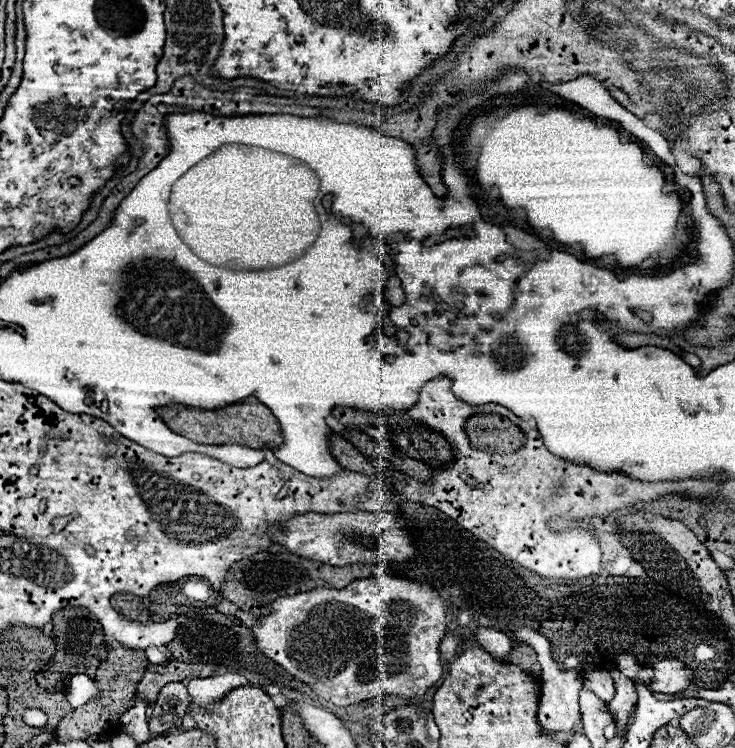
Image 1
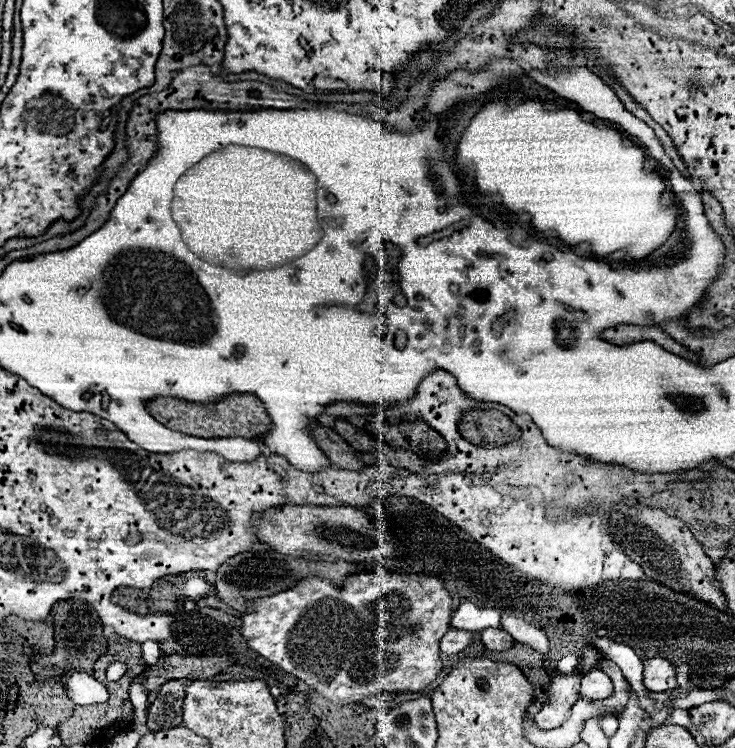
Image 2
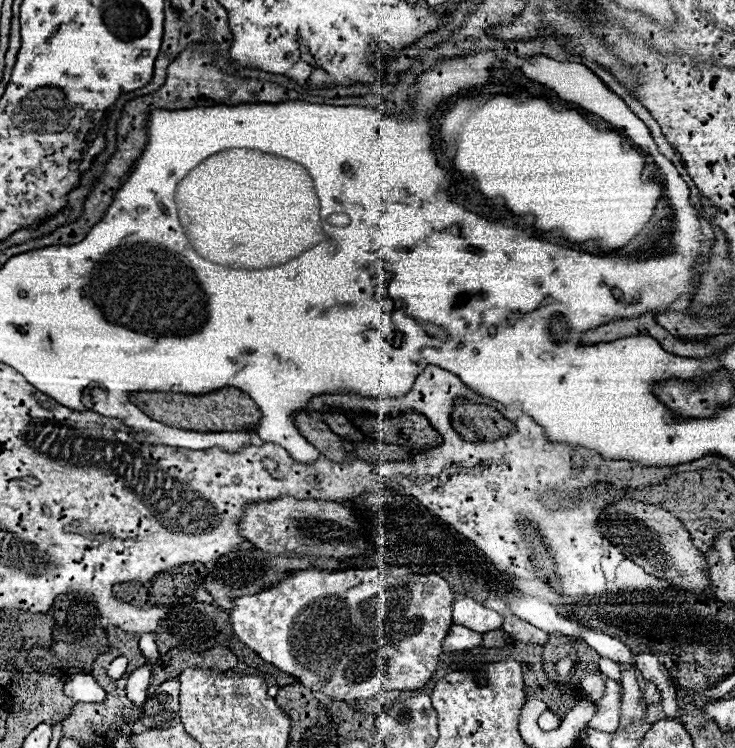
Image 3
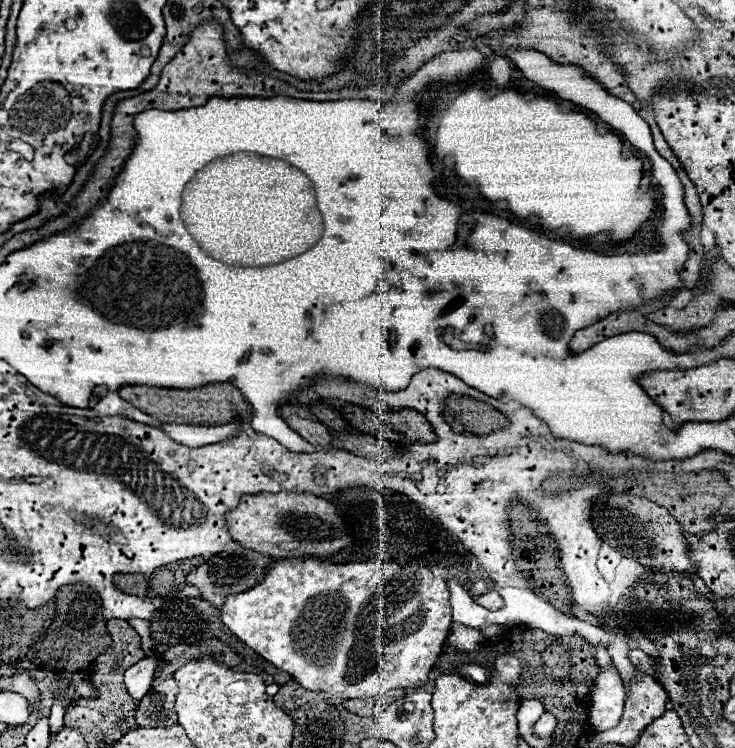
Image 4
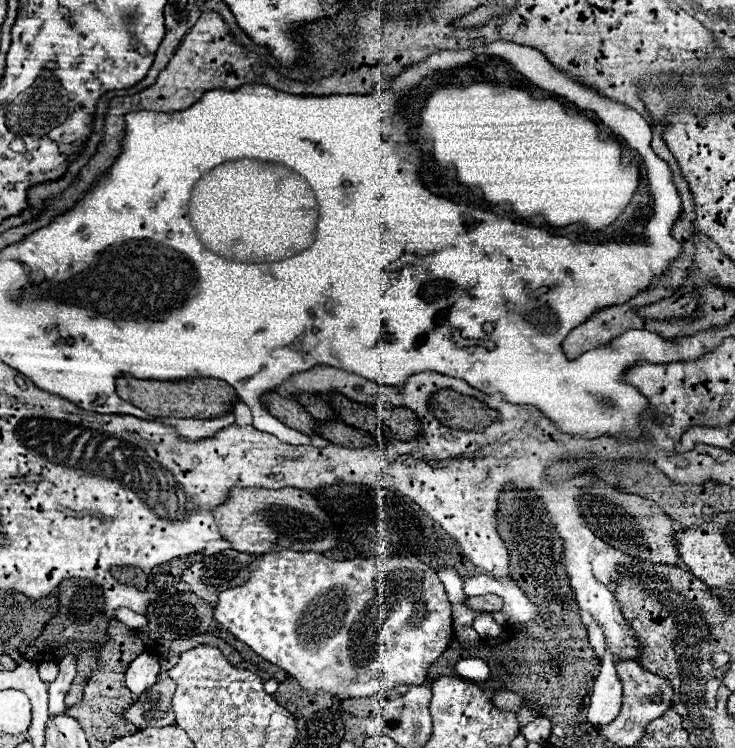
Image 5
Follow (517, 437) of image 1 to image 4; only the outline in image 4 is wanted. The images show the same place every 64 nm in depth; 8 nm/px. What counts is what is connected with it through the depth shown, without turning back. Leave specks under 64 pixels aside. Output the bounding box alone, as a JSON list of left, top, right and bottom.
[444,394,508,436]

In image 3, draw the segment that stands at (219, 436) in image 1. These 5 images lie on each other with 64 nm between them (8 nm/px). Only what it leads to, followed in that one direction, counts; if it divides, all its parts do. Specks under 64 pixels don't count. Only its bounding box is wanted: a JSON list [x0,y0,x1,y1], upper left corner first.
[130,388,262,432]

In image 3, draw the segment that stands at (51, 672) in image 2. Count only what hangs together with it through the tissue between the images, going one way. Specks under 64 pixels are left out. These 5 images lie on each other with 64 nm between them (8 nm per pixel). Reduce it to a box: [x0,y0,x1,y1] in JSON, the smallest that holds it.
[28,594,110,680]

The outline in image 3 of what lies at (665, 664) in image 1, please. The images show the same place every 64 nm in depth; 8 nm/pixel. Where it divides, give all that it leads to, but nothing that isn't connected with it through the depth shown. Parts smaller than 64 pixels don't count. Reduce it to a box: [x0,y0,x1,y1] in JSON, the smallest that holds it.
[636,654,674,690]

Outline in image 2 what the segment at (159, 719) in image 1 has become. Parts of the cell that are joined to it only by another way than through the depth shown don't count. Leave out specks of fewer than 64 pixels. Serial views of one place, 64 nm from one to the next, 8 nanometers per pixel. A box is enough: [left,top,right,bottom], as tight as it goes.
[148,680,184,732]

